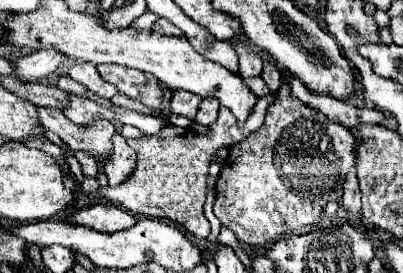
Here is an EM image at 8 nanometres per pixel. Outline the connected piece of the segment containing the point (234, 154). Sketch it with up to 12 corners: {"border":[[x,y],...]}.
{"border":[[282,79],[230,147],[214,215],[274,243],[340,201],[350,129]]}

